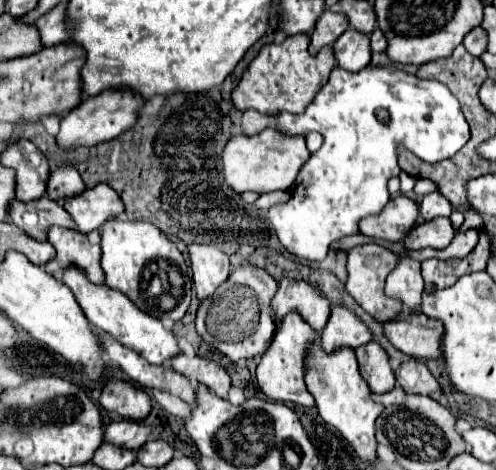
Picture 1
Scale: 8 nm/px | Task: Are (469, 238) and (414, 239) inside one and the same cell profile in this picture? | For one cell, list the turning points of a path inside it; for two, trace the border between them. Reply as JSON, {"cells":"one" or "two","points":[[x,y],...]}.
{"cells":"two","points":[[407,251],[423,250],[424,248],[443,250],[452,241],[452,238],[454,238],[455,233],[457,232]]}

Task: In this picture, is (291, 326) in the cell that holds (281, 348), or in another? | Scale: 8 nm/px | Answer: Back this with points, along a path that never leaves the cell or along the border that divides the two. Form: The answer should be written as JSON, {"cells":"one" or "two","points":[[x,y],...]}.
{"cells":"one","points":[[287,337]]}

